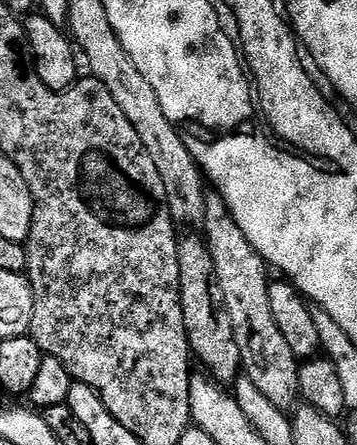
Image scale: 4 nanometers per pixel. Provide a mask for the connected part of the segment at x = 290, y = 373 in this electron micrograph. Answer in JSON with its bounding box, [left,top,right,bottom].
[204,191,300,410]

